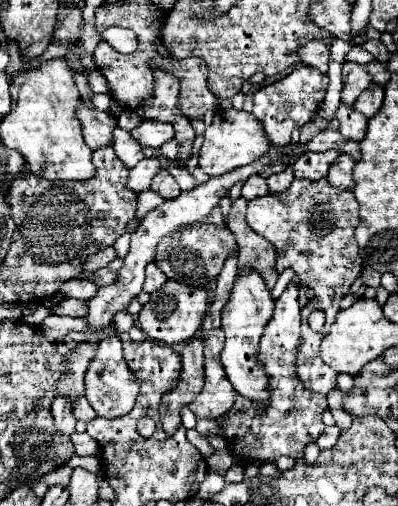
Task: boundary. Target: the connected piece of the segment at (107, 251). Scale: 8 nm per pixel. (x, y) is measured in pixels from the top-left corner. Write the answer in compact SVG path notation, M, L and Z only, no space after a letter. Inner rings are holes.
M108 246L108 248L98 250L96 254L88 256L88 258L82 262L82 268L84 268L84 272L86 272L86 274L94 274L96 270L100 270L100 268L108 266L114 258L116 258L116 252L114 252L114 248L112 248L112 246Z

